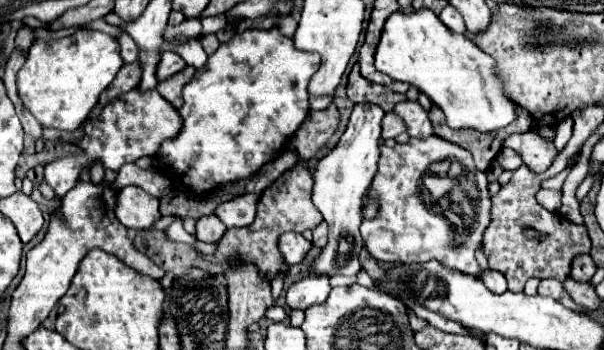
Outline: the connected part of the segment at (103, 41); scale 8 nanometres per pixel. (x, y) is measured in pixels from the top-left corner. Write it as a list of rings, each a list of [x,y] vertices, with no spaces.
[[[82,29],[64,39],[40,39],[32,45],[26,63],[18,73],[18,93],[26,109],[42,127],[76,131],[98,103],[100,93],[114,81],[122,65],[124,61],[120,57],[118,41],[102,31]]]

